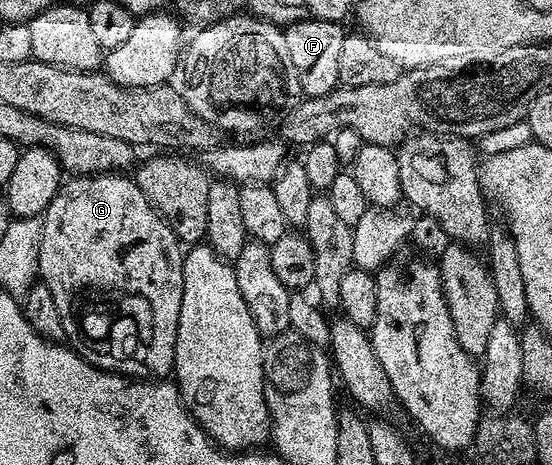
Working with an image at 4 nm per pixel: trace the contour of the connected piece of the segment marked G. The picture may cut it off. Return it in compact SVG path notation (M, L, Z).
M101 172L90 176L78 176L61 183L59 192L50 202L50 206L42 213L42 246L38 254L40 263L39 279L50 286L50 294L54 294L54 302L58 306L58 314L62 314L62 326L67 343L73 352L78 353L86 362L90 362L102 372L119 372L129 378L148 378L160 382L173 375L176 367L176 339L178 338L178 314L182 310L182 266L184 252L174 230L161 218L155 206L148 201L146 194L137 186L135 179L128 174Z

